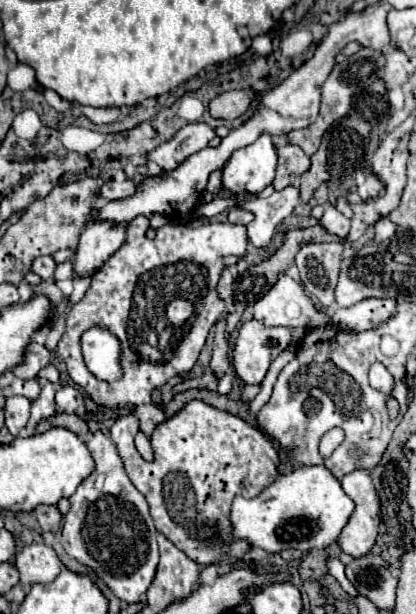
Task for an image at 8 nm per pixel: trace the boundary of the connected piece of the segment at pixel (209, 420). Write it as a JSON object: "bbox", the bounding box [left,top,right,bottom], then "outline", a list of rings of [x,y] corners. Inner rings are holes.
{"bbox":[124,401,278,565],"outline":[[[190,401],[174,417],[160,423],[160,429],[156,429],[150,437],[150,447],[154,451],[154,459],[150,463],[124,465],[136,489],[148,499],[150,515],[154,519],[156,529],[200,565],[210,565],[222,553],[230,553],[236,557],[248,553],[250,547],[246,543],[232,543],[230,539],[230,505],[236,495],[254,498],[262,493],[262,489],[274,483],[274,479],[278,477],[276,445],[272,445],[272,441],[260,429],[250,427],[240,417],[226,411],[218,411],[202,401]],[[190,509],[196,511],[194,517],[190,517]]]}

